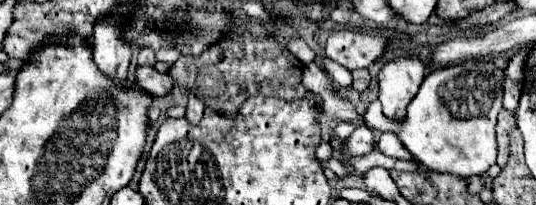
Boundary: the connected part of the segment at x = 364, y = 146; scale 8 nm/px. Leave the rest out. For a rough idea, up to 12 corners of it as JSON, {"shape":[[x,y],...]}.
{"shape":[[358,126],[346,140],[344,152],[362,156],[372,152],[374,134]]}

